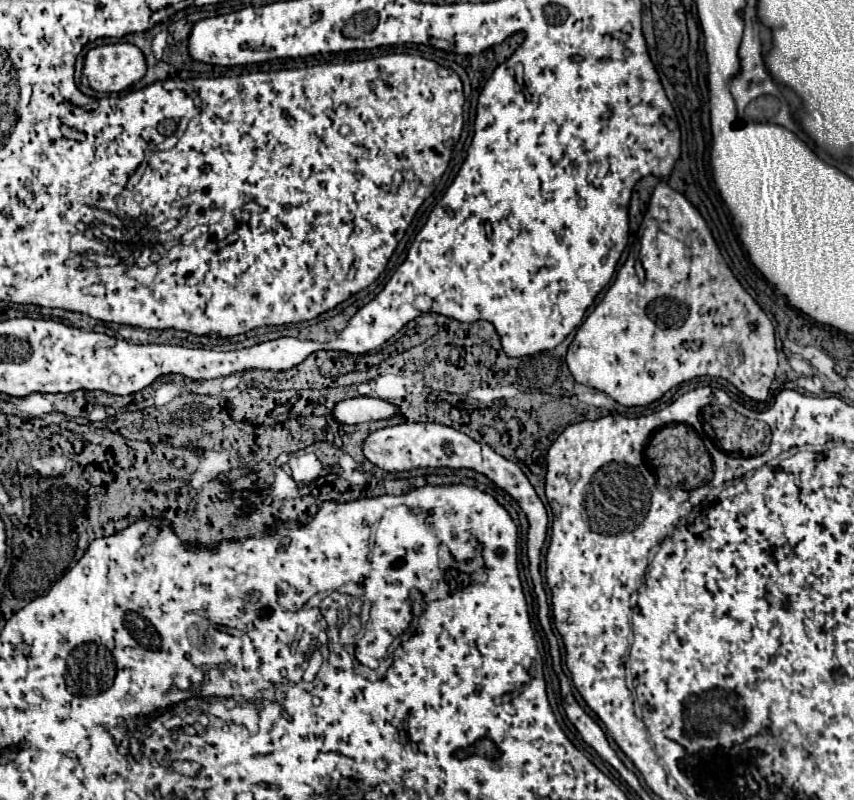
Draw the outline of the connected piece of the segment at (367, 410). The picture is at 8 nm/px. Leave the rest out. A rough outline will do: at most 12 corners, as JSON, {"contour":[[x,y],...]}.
{"contour":[[373,397],[335,405],[335,419],[345,425],[391,419],[395,403]]}

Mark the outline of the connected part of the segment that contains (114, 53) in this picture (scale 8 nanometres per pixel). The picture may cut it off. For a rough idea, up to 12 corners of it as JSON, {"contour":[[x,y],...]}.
{"contour":[[131,43],[101,45],[85,55],[93,91],[119,93],[145,75]]}

